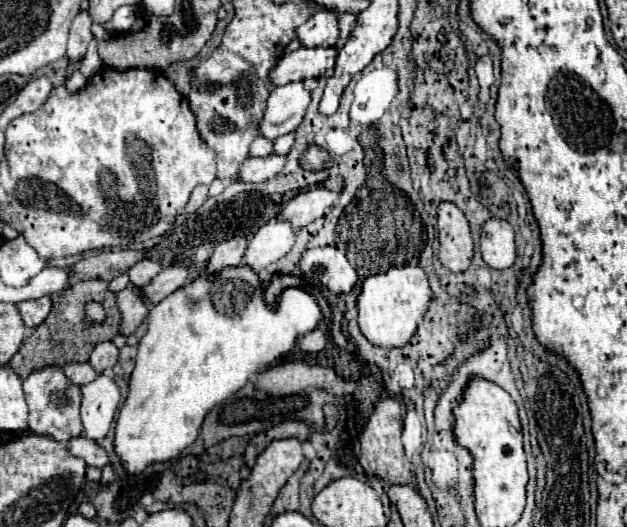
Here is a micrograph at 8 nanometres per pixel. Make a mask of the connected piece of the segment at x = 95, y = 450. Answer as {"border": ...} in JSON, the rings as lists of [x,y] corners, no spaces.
{"border":[[[83,436],[71,438],[69,444],[67,444],[67,448],[69,448],[69,454],[73,454],[73,456],[85,460],[87,466],[103,468],[105,464],[109,464],[105,450],[103,450],[97,442],[93,442],[93,440],[89,440],[89,438],[83,438]]]}

